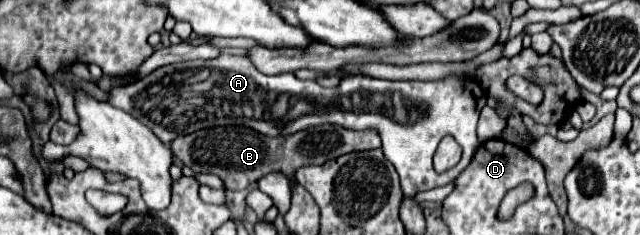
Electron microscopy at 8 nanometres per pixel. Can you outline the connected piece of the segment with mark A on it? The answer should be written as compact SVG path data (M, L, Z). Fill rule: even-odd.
M221 55L211 61L185 61L173 63L155 69L147 77L111 89L111 99L115 107L131 113L143 125L147 125L163 145L169 145L179 135L189 135L197 129L217 127L217 125L247 125L255 127L259 133L277 137L277 135L291 135L295 131L307 129L311 125L333 123L347 129L377 129L385 147L385 157L393 163L401 177L401 189L405 195L417 195L421 191L431 190L441 185L451 183L473 159L475 151L479 149L479 141L475 135L477 119L481 107L487 103L487 93L479 85L477 79L469 75L447 75L437 81L387 81L387 79L373 79L363 75L343 77L337 87L321 87L317 81L299 81L293 73L279 73L279 75L263 75L247 57L233 57ZM445 135L453 135L455 141L463 147L461 161L445 173L437 173L433 167L433 156L439 141Z

